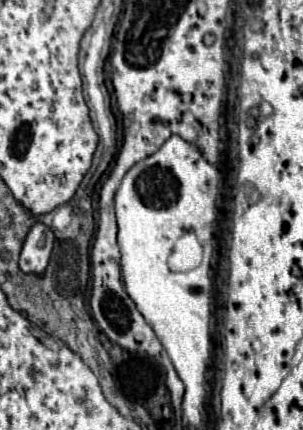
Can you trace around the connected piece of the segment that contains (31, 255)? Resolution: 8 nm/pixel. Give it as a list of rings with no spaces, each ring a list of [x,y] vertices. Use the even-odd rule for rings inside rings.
[[[36,222],[30,232],[28,238],[22,246],[20,252],[20,268],[22,272],[28,274],[42,274],[42,270],[48,266],[50,254],[54,248],[54,232],[50,226]]]

